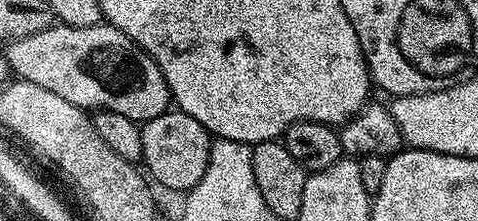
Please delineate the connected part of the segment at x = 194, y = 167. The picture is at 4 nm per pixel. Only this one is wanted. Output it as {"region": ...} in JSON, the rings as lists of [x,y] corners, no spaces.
{"region":[[[170,108],[165,113],[155,116],[155,120],[141,126],[141,162],[149,169],[148,177],[166,186],[169,190],[188,192],[207,172],[211,132],[179,109]]]}

